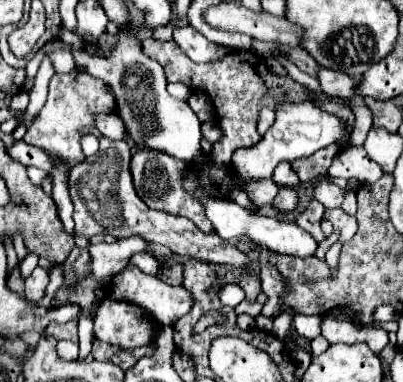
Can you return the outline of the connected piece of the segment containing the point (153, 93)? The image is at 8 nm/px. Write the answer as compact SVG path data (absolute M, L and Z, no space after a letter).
M133 23L119 31L119 41L109 57L93 57L85 49L71 49L73 59L81 71L109 83L115 89L117 113L125 121L127 135L143 147L165 151L187 163L197 161L201 153L201 123L191 111L187 101L179 101L165 91L165 75L159 63L147 59L141 51L141 43L135 37Z

